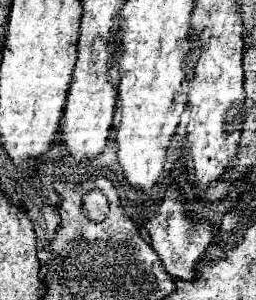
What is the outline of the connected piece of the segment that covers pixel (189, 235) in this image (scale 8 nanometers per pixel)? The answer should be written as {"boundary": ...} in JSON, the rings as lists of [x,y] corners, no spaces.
{"boundary":[[[166,192],[166,198],[162,200],[158,212],[154,214],[152,220],[146,222],[146,230],[152,238],[152,248],[156,250],[156,254],[160,256],[166,272],[172,276],[172,278],[178,278],[178,280],[186,280],[186,282],[192,282],[196,280],[196,266],[198,262],[202,260],[208,244],[210,244],[210,226],[208,224],[192,224],[184,210],[182,210],[182,198],[178,192]]]}

